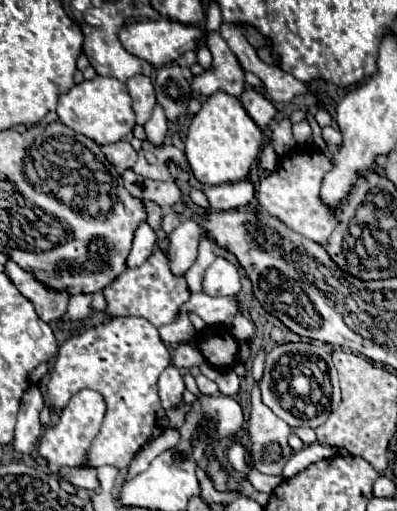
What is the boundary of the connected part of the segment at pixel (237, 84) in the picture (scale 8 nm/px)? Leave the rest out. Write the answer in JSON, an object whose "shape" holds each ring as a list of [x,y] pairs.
{"shape":[[[207,32],[207,46],[213,52],[213,66],[191,80],[191,90],[197,98],[211,96],[211,92],[223,90],[231,96],[241,96],[245,88],[245,72],[235,58],[235,54],[229,50],[225,40],[219,36],[219,32]]]}

